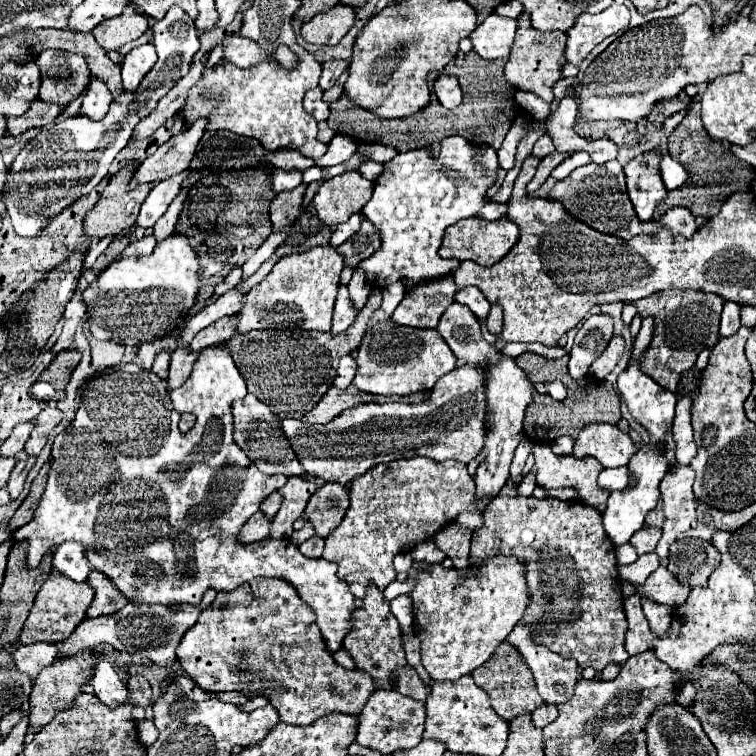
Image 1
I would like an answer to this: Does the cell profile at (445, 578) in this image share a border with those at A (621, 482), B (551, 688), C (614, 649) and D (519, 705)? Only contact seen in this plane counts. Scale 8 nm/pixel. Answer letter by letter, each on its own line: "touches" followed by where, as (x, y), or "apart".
A: apart
B: touches (511, 629)
C: touches (524, 575)
D: touches (488, 658)

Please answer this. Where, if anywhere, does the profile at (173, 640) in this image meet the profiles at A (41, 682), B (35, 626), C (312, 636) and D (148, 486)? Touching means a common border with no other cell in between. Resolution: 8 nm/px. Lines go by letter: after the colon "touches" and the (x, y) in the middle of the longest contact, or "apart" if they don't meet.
A: touches (77, 649)
B: touches (73, 631)
C: touches (184, 634)
D: touches (165, 604)

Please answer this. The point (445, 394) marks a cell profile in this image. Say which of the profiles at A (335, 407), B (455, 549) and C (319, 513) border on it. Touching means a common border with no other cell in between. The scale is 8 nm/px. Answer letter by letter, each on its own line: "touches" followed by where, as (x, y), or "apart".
A: touches (335, 417)
B: apart
C: touches (334, 481)

